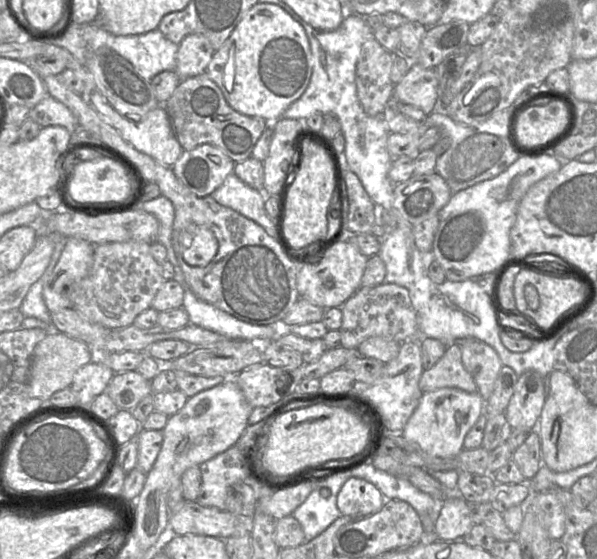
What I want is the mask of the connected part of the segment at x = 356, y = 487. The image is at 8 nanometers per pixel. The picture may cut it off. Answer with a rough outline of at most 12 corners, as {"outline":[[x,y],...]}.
{"outline":[[349,478],[337,495],[342,515],[377,513],[386,498],[371,482]]}

